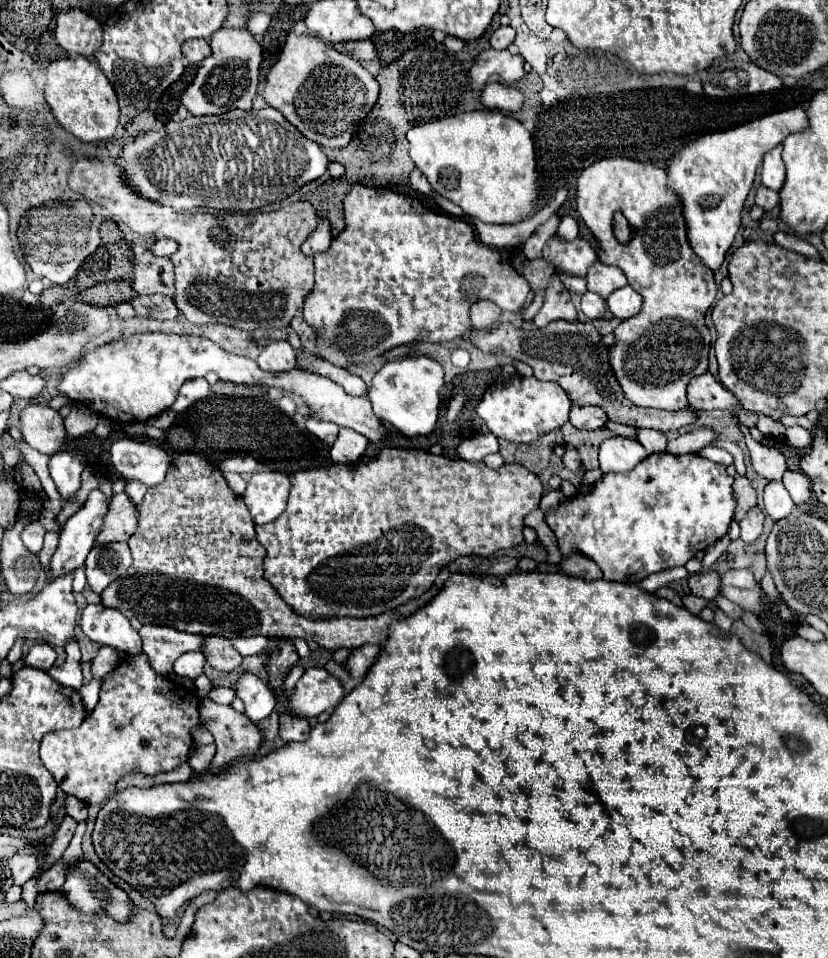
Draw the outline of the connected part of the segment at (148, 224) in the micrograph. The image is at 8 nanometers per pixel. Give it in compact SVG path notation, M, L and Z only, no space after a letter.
M75 156L73 168L69 172L69 188L87 200L95 202L97 206L111 212L113 220L125 222L137 234L161 234L171 238L179 244L179 250L173 254L175 266L175 306L177 310L193 324L227 324L247 332L253 330L283 330L289 336L291 346L299 348L299 336L291 328L291 320L303 298L313 288L313 258L301 254L299 246L303 240L317 228L319 218L315 208L309 202L293 202L285 208L273 212L257 212L251 216L245 214L229 214L229 216L215 216L215 214L181 214L175 212L171 206L155 202L131 186L127 186L123 178L123 168L113 160L101 160L91 156Z

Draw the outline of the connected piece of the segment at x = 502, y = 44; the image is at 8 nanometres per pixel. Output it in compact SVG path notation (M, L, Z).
M499 26L491 36L491 48L505 50L515 38L515 30L511 26Z

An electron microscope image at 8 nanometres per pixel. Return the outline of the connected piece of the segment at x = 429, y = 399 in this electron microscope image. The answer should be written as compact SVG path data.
M411 356L387 362L375 376L367 397L380 420L389 422L405 436L427 436L433 432L439 416L439 392L445 384L443 366L427 356Z

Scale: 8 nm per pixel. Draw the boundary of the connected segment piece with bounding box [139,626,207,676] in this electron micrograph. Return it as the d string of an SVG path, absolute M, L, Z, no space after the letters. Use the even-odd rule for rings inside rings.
M143 626L139 630L143 638L143 652L149 656L151 666L159 674L169 676L173 672L173 662L185 652L203 652L205 636L179 632L169 626Z

